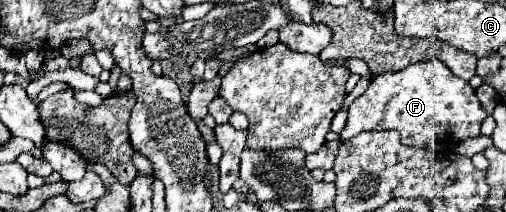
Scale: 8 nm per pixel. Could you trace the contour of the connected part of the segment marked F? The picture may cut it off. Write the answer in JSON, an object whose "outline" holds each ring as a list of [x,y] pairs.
{"outline":[[[433,58],[407,66],[399,72],[375,76],[369,88],[351,102],[341,138],[349,140],[365,130],[399,130],[405,146],[423,148],[427,142],[435,142],[439,138],[461,142],[465,138],[479,136],[483,120],[485,112],[469,82],[453,76],[443,62]]]}

